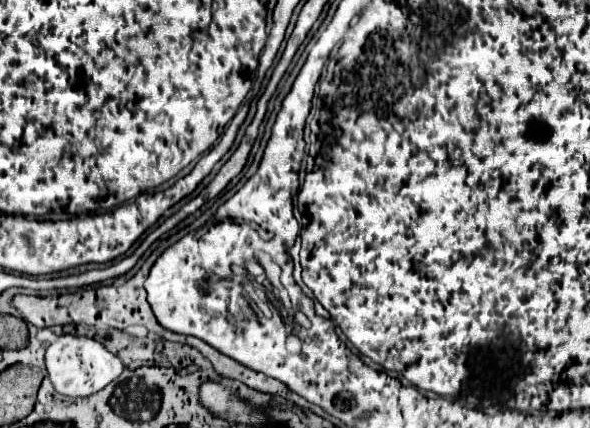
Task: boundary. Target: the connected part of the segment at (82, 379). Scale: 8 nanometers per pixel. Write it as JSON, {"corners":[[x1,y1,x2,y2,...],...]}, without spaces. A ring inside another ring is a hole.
{"corners":[[62,334,56,341,49,344,49,348,45,352,45,365,46,377,53,382,55,390,59,394,73,396,73,398,81,398,81,396,99,392,111,380,115,380,123,370,121,360,117,356,113,356,99,340,73,334]]}

